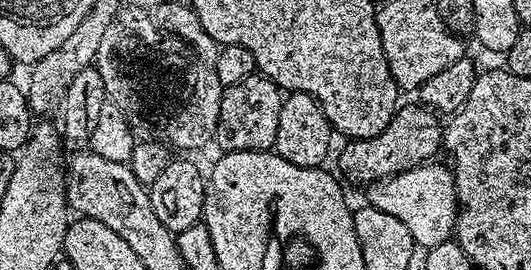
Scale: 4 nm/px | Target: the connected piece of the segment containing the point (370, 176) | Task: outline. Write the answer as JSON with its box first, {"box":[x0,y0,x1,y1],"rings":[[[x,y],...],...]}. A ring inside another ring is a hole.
{"box":[340,103,445,183],"rings":[[[423,103],[416,105],[401,104],[396,110],[396,114],[390,119],[386,131],[382,131],[373,137],[362,137],[352,139],[347,142],[348,146],[340,153],[340,169],[349,177],[350,180],[356,181],[361,177],[364,183],[375,183],[385,177],[392,177],[402,171],[410,171],[419,165],[427,165],[433,160],[432,157],[436,152],[441,152],[442,142],[444,139],[445,126],[436,110],[428,108]]]}

